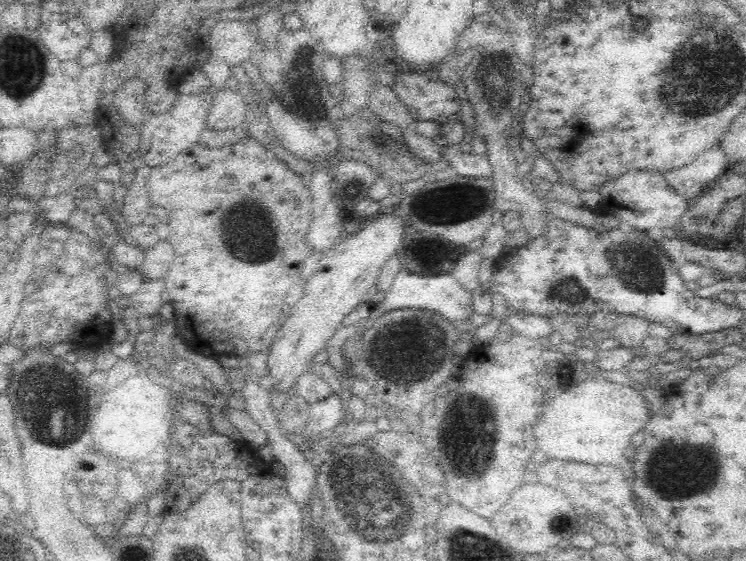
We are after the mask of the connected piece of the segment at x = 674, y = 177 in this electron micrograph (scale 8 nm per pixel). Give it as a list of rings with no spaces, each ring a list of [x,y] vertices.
[[[720,146],[702,152],[694,162],[663,173],[666,182],[690,205],[726,171],[726,154]]]

